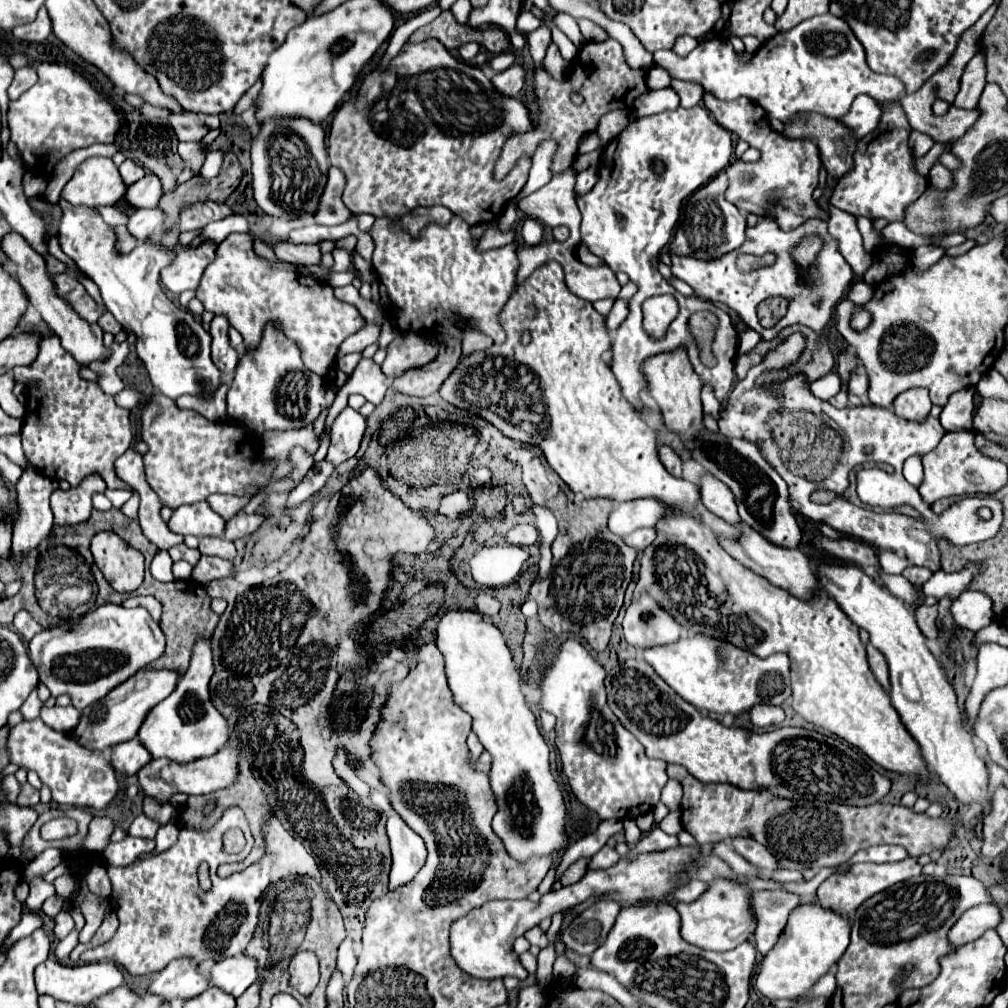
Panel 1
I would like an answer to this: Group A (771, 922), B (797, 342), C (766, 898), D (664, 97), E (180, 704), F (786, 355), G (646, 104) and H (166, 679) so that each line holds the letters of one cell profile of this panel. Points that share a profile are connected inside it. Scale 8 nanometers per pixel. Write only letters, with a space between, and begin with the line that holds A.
A C
B F
D G
E
H

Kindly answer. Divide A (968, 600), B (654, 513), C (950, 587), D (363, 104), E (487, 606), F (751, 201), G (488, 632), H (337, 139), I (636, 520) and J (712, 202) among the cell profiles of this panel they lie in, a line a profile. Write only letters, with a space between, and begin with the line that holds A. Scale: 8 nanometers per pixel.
A
B I
C
D H
E
F
G
J

